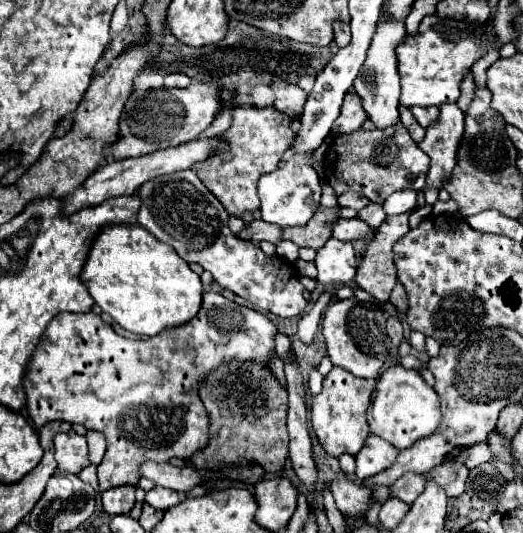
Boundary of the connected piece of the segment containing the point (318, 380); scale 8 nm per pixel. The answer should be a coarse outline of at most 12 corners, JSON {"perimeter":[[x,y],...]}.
{"perimeter":[[318,367],[310,369],[308,391],[318,395],[322,391],[322,375]]}

